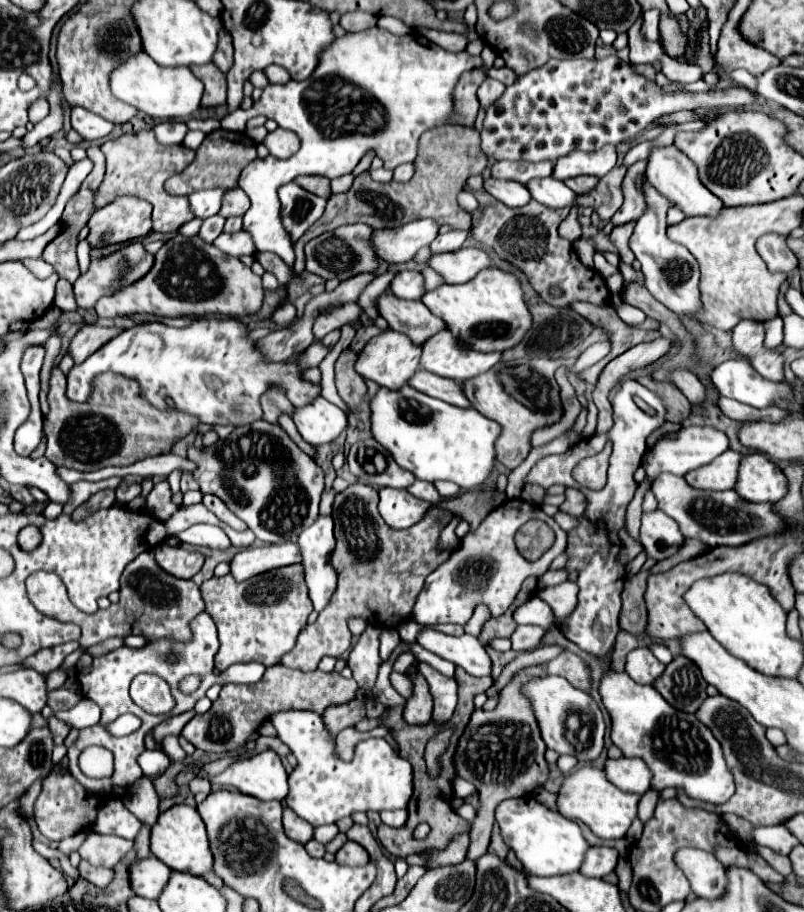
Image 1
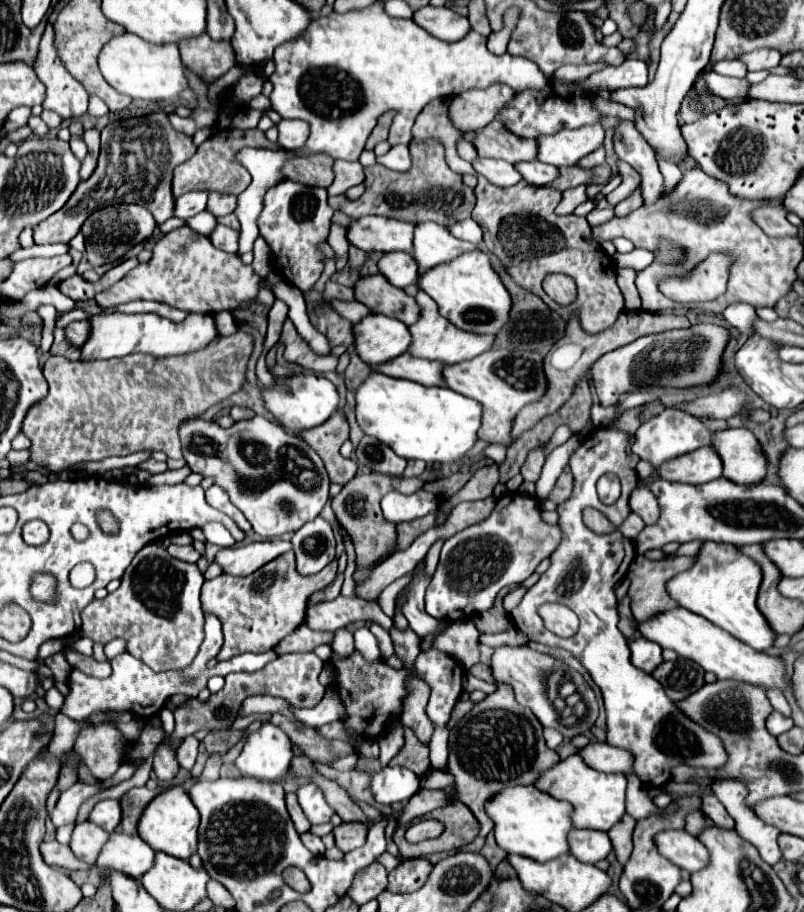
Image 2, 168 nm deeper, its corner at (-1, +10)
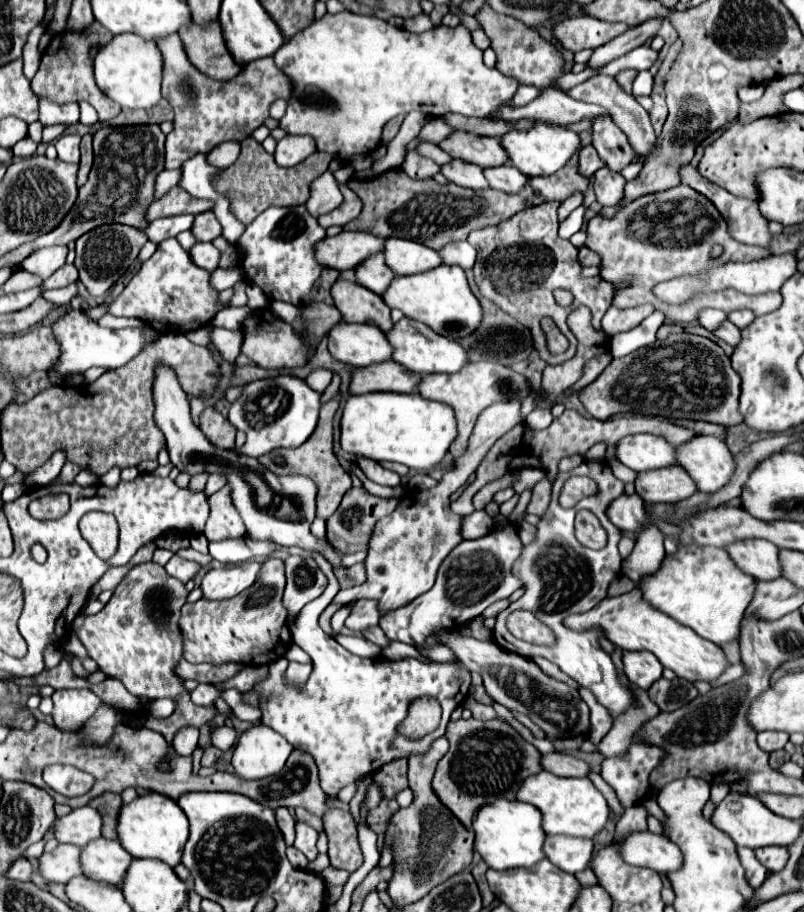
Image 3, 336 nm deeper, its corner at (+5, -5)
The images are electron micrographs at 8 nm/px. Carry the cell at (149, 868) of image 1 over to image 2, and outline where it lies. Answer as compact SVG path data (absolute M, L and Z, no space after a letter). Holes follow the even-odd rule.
M113 831L97 857L97 867L115 869L133 879L139 879L143 873L147 873L147 869L151 869L153 859L155 851L143 843L141 837Z

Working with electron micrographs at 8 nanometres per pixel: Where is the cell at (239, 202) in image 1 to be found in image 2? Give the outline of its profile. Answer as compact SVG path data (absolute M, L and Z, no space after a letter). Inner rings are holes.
M209 193L209 201L207 201L207 209L205 211L209 211L215 217L225 217L225 215L235 211L235 205L237 205L237 197L235 195Z

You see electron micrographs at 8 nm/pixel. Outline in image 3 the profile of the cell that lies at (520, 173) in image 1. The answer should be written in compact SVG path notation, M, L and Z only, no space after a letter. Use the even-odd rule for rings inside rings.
M455 132L449 138L445 138L439 146L453 158L477 164L481 168L497 168L497 166L507 166L511 162L499 138Z

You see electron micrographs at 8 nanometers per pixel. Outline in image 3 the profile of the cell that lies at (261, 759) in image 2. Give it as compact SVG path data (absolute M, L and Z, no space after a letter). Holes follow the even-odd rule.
M257 724L245 730L233 750L233 768L239 778L261 780L277 776L293 746L265 724Z

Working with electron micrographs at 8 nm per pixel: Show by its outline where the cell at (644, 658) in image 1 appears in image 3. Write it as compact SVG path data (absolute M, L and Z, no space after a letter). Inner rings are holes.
M623 652L623 670L631 684L647 690L655 680L661 678L661 662L651 652Z

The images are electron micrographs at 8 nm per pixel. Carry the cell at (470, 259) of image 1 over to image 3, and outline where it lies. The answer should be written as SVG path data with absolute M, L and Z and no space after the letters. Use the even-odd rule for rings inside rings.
M389 238L383 254L385 262L389 264L389 268L393 268L397 276L427 272L443 264L443 258L437 250L403 238Z

